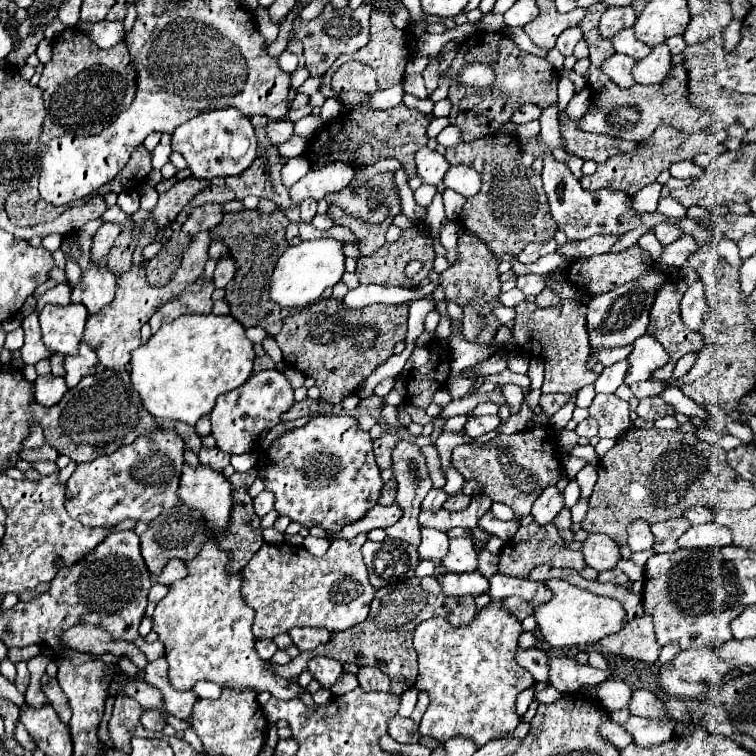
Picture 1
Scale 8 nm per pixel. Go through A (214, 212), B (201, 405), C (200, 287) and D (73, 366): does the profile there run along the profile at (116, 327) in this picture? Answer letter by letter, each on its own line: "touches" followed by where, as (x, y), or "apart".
A: touches (199, 232)
B: touches (131, 353)
C: touches (174, 298)
D: touches (93, 350)

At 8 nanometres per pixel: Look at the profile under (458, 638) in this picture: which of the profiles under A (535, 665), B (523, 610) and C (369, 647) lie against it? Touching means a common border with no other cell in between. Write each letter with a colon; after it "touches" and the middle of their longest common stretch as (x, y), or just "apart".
A: touches (523, 666)
B: touches (509, 612)
C: touches (426, 620)

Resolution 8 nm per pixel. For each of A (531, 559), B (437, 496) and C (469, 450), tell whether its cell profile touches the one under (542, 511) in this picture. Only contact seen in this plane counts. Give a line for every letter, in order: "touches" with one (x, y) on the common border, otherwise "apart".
A: touches (543, 524)
B: apart
C: touches (539, 496)

